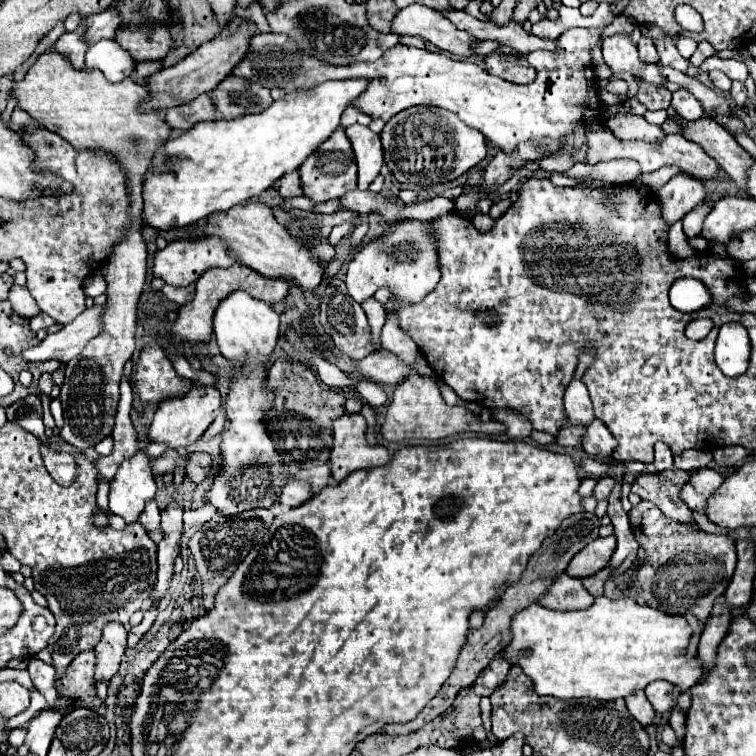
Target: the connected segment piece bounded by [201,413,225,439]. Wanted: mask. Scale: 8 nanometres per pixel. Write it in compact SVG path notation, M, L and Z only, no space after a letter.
M225 413L217 415L217 419L215 419L215 421L209 425L209 429L203 433L203 437L201 437L201 439L211 439L211 437L219 435L219 433L223 431L223 425L225 425Z

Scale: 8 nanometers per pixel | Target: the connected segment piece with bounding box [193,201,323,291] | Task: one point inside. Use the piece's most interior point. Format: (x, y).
(254, 236)

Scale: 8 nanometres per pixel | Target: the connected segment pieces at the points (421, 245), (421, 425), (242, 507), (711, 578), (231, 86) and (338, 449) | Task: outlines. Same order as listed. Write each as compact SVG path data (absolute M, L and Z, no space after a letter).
M397 219L389 225L391 225L391 229L383 231L381 237L369 241L355 253L355 257L353 257L353 291L349 291L349 295L351 297L375 295L375 291L381 287L387 287L391 291L391 299L385 305L387 321L381 331L381 345L383 345L383 349L395 353L405 363L413 363L419 357L419 349L417 349L415 341L399 329L397 311L405 303L419 303L439 283L441 271L439 271L439 257L435 253L437 245L435 245L435 239L431 237L433 227L429 221Z
M409 375L401 385L397 385L393 399L387 407L385 423L381 427L381 435L391 443L399 443L405 439L437 441L437 439L451 437L455 433L465 433L465 431L499 435L499 433L505 433L505 425L499 421L493 421L493 419L481 421L479 415L467 411L465 407L449 407L441 397L437 381L421 377L421 375Z
M235 291L235 295L229 295L219 303L213 329L221 355L231 365L231 385L225 399L229 425L221 439L221 471L215 475L215 481L203 499L223 515L239 515L255 507L273 507L279 503L277 495L283 489L281 485L289 481L281 479L285 455L277 451L265 425L265 415L275 405L275 395L267 389L267 363L279 339L279 315L271 305L253 299L245 291Z
M641 501L637 507L631 509L629 521L631 521L631 529L635 533L637 543L645 551L647 563L637 571L635 583L629 589L629 593L625 593L625 595L633 597L639 605L649 605L649 607L661 609L665 613L673 613L673 615L685 615L687 611L691 611L697 619L705 621L711 613L713 601L725 593L725 589L733 577L733 571L737 565L735 539L731 535L709 535L693 525L673 521L673 519L665 517L653 503L647 503L647 501Z
M235 75L223 79L215 91L211 91L211 99L223 119L259 113L273 103L269 89Z
M345 413L333 423L335 443L331 449L331 475L335 481L343 481L357 469L377 467L391 461L391 453L383 445L369 445L365 439L367 423L363 415Z

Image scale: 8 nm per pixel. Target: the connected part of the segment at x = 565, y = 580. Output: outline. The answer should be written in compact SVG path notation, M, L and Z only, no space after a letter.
M563 573L559 575L559 579L555 579L555 583L547 589L547 593L539 597L537 603L547 609L575 611L575 609L587 609L593 601L595 597L587 593L587 589L581 585L581 579Z

